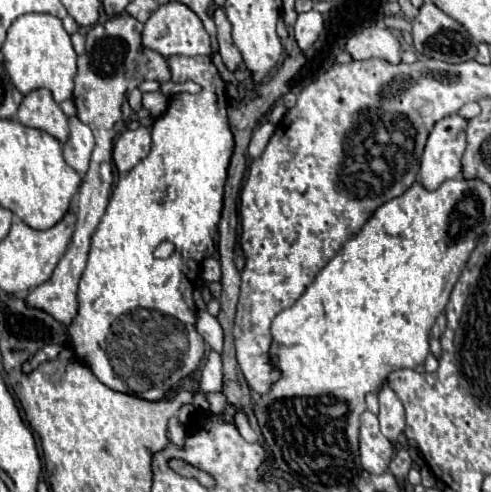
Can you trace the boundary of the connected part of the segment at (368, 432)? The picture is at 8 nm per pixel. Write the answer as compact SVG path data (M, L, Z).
M365 411L361 415L359 455L361 455L361 467L369 473L385 473L393 457L393 445L387 437L381 435L377 415L373 415L371 411Z

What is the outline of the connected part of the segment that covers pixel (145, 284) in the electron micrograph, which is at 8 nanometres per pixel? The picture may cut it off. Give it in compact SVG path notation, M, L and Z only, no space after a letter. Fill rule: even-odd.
M169 57L173 83L195 81L203 87L201 93L175 93L169 99L165 115L153 123L153 145L149 155L139 161L114 186L107 211L91 237L87 267L79 281L79 313L67 327L71 347L83 359L101 383L107 387L131 393L147 401L161 399L169 389L193 373L205 353L205 341L195 329L197 307L193 302L193 283L199 277L199 267L205 257L215 253L215 235L223 209L223 187L227 167L233 155L233 133L227 119L227 85L209 57ZM171 241L175 253L169 259L155 259L153 251L159 243Z

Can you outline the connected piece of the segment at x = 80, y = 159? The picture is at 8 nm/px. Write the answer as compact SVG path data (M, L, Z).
M69 117L69 129L69 139L63 145L63 157L77 173L85 173L93 151L93 133L79 117Z

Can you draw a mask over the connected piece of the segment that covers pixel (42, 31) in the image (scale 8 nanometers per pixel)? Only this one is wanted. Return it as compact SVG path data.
M27 13L17 17L7 31L7 39L1 47L5 55L5 69L13 85L25 95L33 89L45 87L53 93L57 103L71 99L73 81L77 75L77 53L71 45L71 35L65 31L63 21L49 13Z

